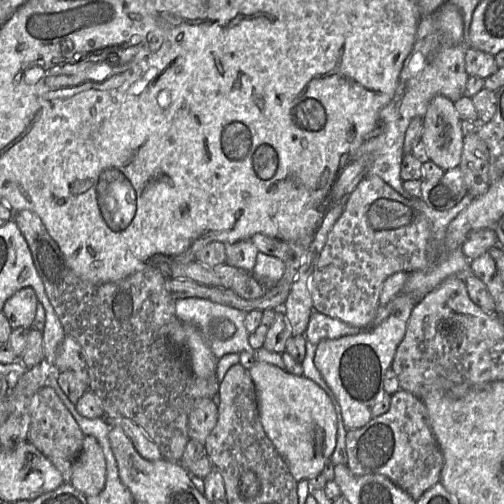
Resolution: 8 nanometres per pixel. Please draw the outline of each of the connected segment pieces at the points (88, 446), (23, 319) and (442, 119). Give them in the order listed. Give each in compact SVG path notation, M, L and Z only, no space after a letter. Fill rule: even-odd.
M85 436L82 450L72 463L70 484L85 496L98 495L106 482L106 460L93 436Z
M31 287L18 290L6 300L2 313L6 316L12 329L33 328L37 302L36 294Z
M442 95L432 99L423 117L420 140L429 159L444 171L460 165L465 136L461 120L454 102Z

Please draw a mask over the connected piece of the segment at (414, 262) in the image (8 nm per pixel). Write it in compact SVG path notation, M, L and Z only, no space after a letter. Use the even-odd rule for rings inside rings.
M366 175L345 199L343 213L330 230L309 279L313 309L354 327L370 327L377 315L384 281L398 272L409 273L429 268L427 246L431 237L431 223L413 205L412 199L401 196L380 177Z

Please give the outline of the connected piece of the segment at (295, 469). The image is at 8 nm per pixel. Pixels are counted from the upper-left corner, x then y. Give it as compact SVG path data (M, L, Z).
M256 361L249 370L255 385L259 417L262 427L279 454L284 458L297 482L308 480L322 473L337 442L337 416L327 393L314 381L305 376L290 374L273 364Z

